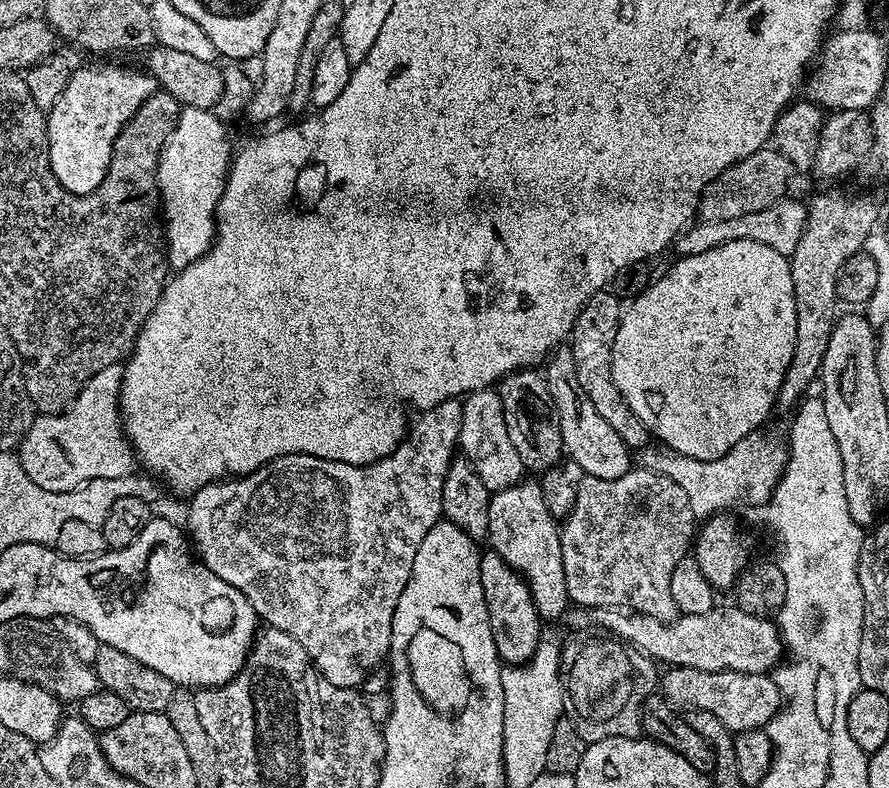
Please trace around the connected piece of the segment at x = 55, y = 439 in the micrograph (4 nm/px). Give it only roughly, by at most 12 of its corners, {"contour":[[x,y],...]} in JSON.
{"contour":[[120,364],[62,412],[37,415],[26,474],[66,492],[135,473],[120,414]]}

